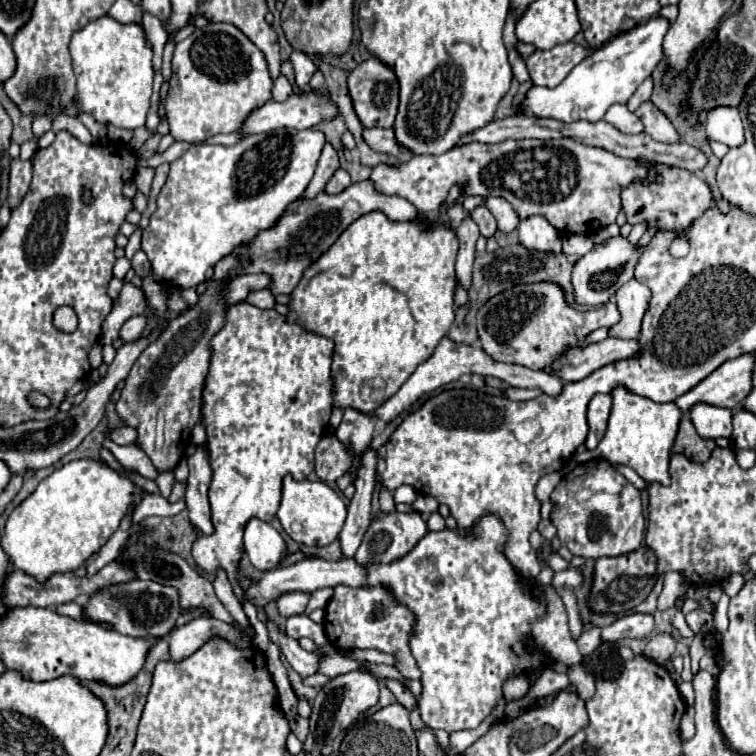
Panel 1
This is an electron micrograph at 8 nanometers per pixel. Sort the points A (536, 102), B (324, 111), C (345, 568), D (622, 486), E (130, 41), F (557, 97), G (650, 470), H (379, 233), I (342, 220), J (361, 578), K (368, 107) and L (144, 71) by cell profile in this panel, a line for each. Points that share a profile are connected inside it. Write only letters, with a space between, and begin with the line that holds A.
A F
B
C J
D
E L
G
H
I
K

